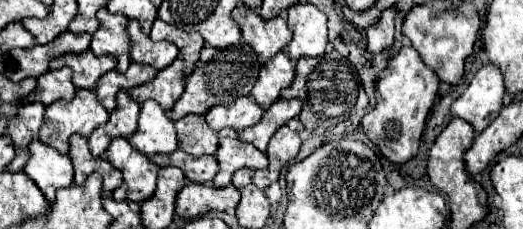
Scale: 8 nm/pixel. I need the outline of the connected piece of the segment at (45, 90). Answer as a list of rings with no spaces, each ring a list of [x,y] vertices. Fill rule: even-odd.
[[[63,66],[59,70],[45,72],[37,78],[37,88],[25,98],[25,102],[43,102],[45,106],[55,100],[71,100],[75,96],[75,86],[71,82],[71,68]]]

